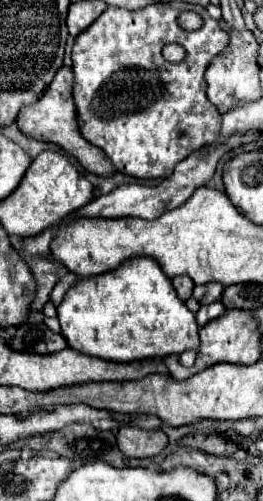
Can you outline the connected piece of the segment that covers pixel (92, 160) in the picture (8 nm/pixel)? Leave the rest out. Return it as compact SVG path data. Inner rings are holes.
M63 66L63 68L55 74L55 78L53 78L53 82L49 84L49 88L45 90L45 94L43 94L37 102L21 108L21 114L17 116L17 126L19 126L19 130L21 130L25 136L29 136L29 138L43 140L43 142L53 142L53 144L61 146L65 152L69 152L71 156L75 156L77 162L79 162L87 172L97 174L97 176L111 176L113 172L107 172L107 170L111 170L111 168L107 168L107 166L109 166L109 160L107 160L107 156L103 154L103 150L99 150L97 146L89 144L89 142L81 136L81 132L79 132L77 112L75 112L75 102L73 102L73 92L71 92L71 90L73 90L73 70Z

